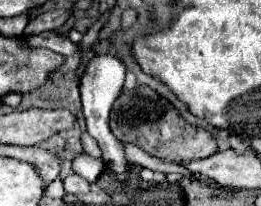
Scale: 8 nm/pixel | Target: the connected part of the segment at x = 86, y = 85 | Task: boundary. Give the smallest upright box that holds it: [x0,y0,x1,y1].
[79,55,129,181]

